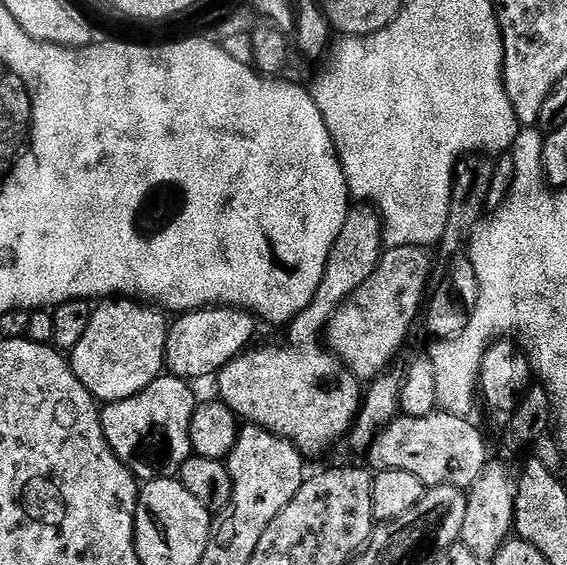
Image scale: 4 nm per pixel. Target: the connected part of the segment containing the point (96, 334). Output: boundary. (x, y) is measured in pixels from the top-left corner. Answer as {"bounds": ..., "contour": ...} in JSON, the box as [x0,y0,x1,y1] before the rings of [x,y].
{"bounds":[71,298,170,402],"contour":[[[105,298],[94,307],[93,317],[87,325],[83,339],[71,353],[73,372],[94,400],[112,402],[131,398],[147,386],[151,386],[151,382],[155,382],[158,376],[166,371],[165,351],[167,350],[170,321],[165,320],[165,316],[164,311],[136,298]]]}

